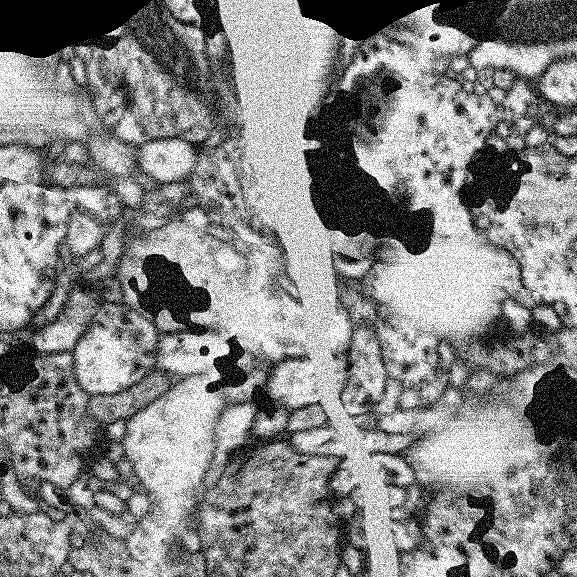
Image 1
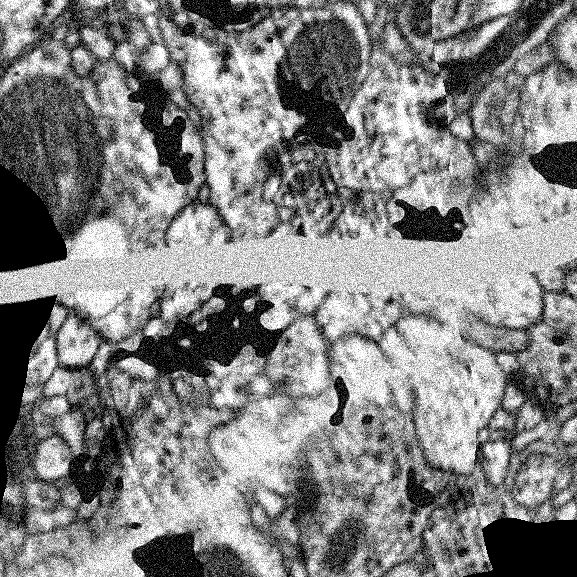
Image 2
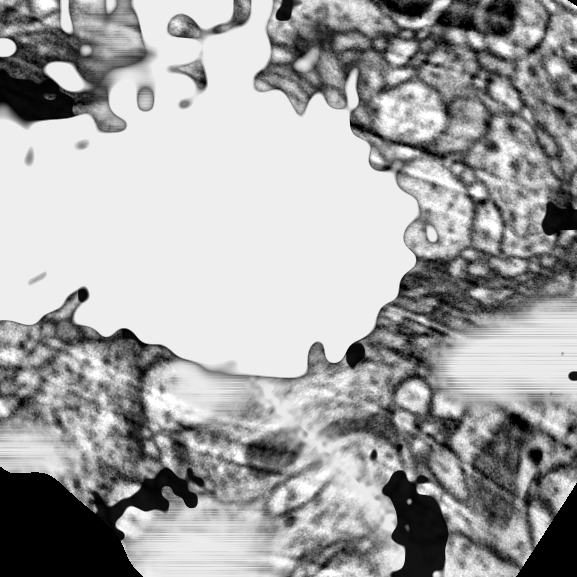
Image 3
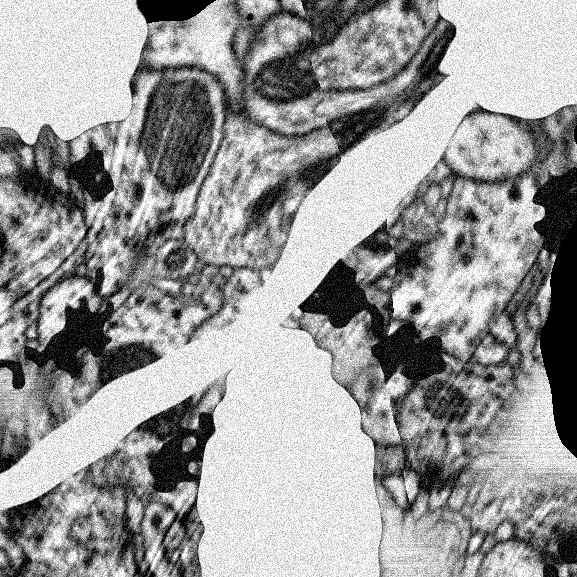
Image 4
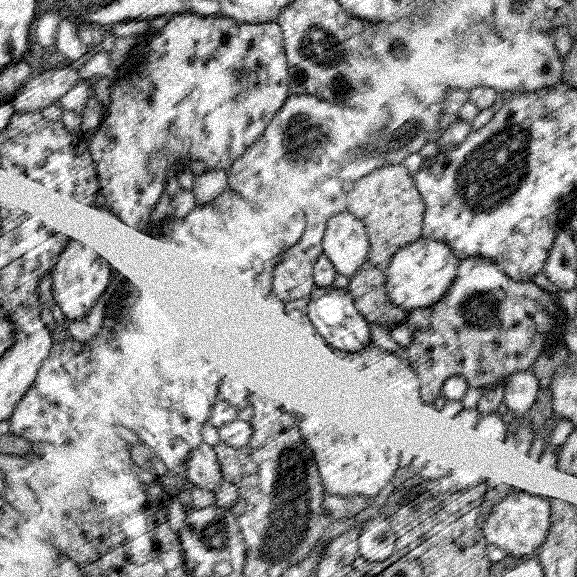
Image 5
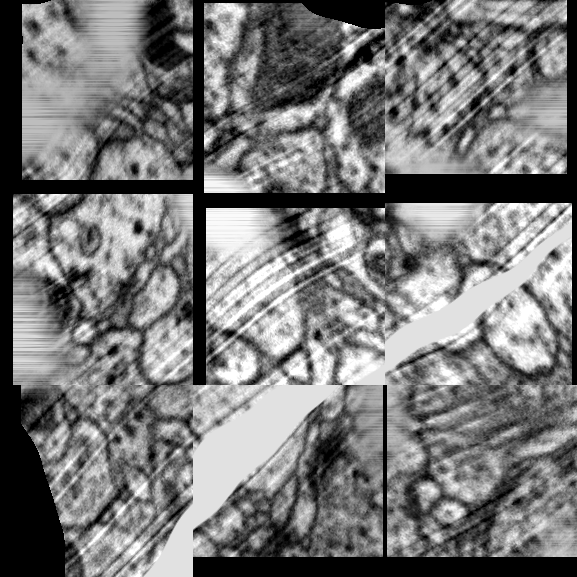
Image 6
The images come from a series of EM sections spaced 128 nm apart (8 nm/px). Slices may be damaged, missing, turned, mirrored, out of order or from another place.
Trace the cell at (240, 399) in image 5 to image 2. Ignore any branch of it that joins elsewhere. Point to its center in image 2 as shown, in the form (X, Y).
(297, 361)

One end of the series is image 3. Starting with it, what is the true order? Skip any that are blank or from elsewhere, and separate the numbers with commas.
3, 6, 1, 2, 4, 5

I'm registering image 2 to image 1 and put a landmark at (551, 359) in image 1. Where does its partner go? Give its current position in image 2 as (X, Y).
(108, 385)

